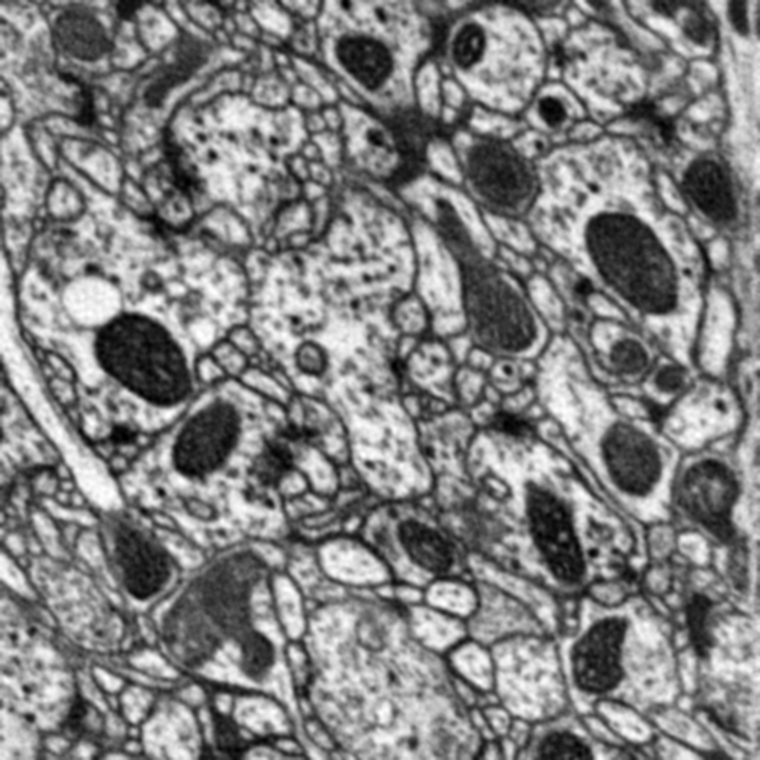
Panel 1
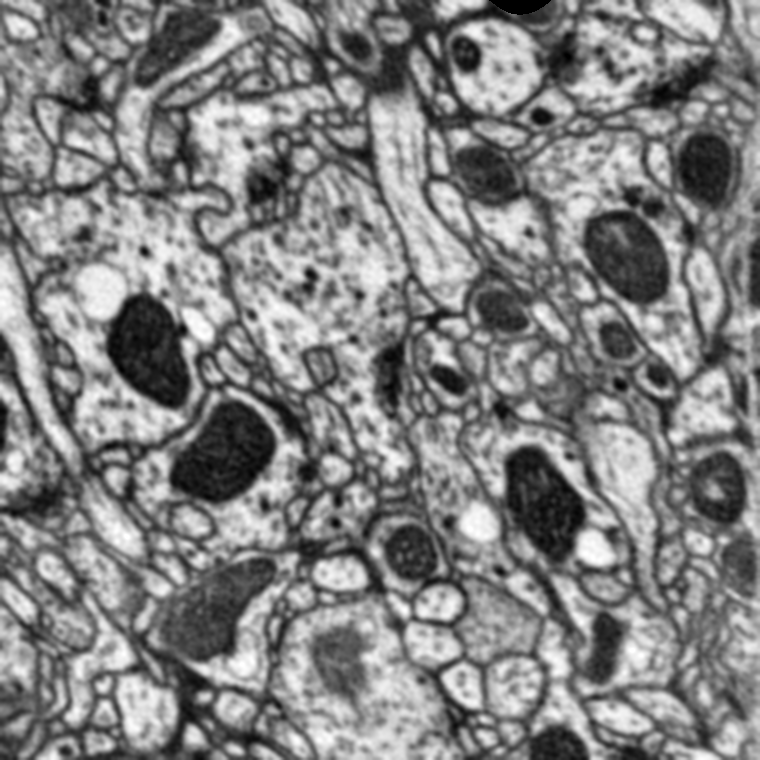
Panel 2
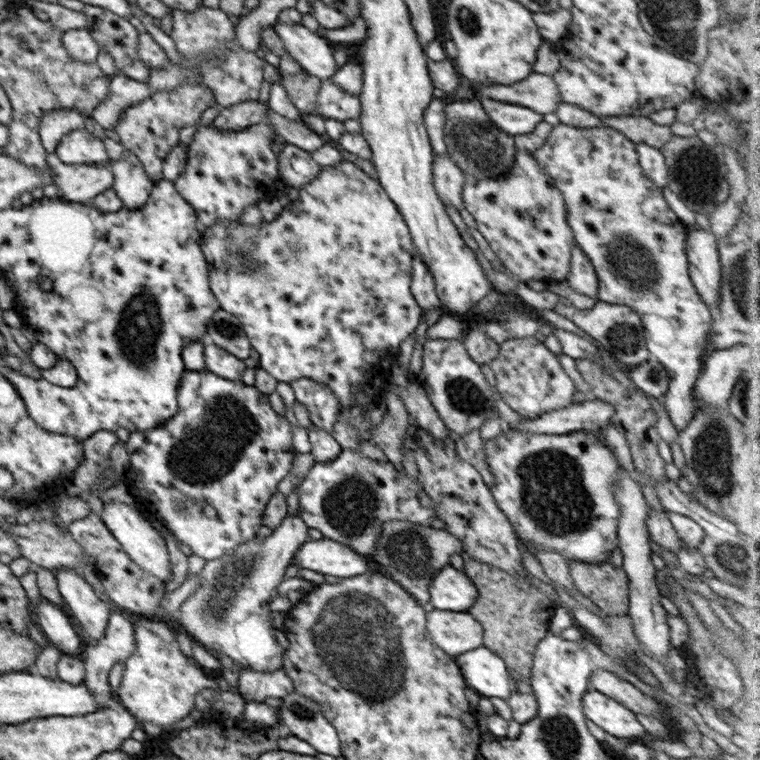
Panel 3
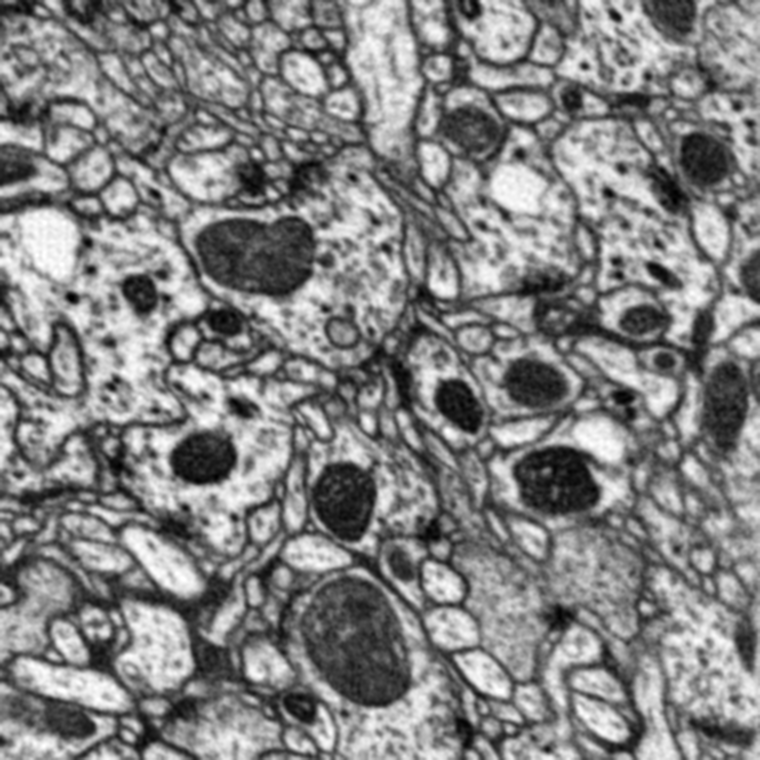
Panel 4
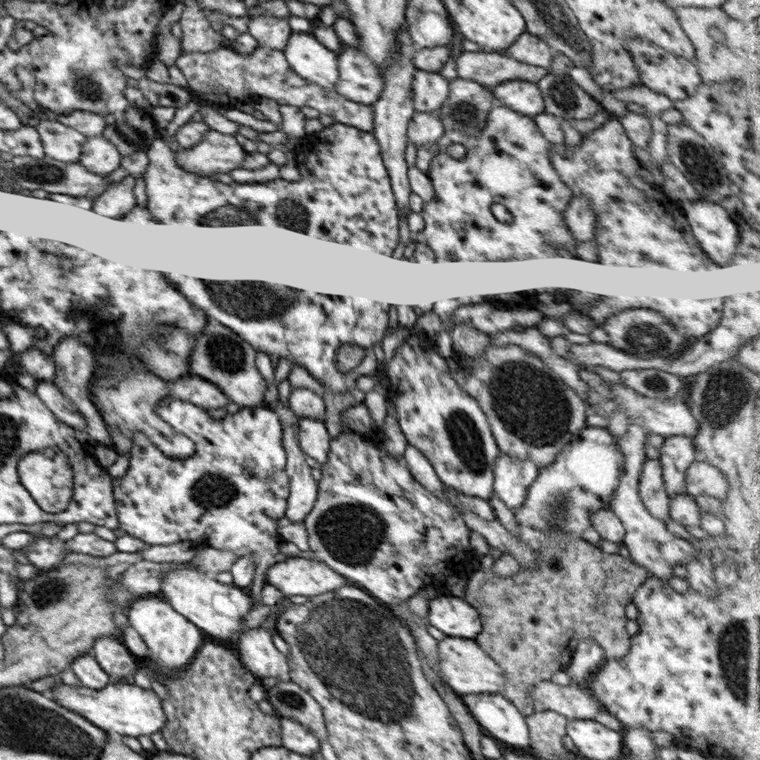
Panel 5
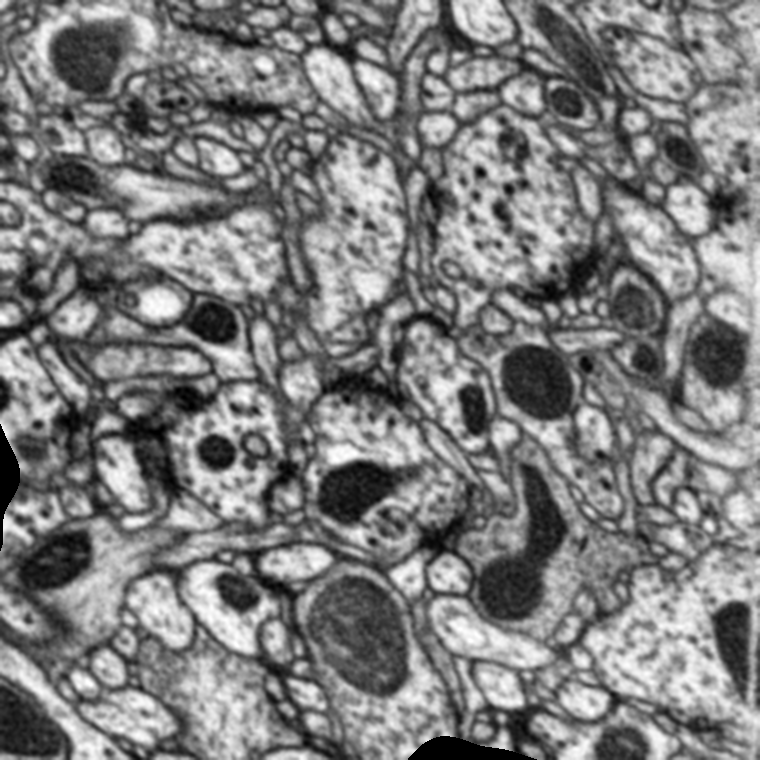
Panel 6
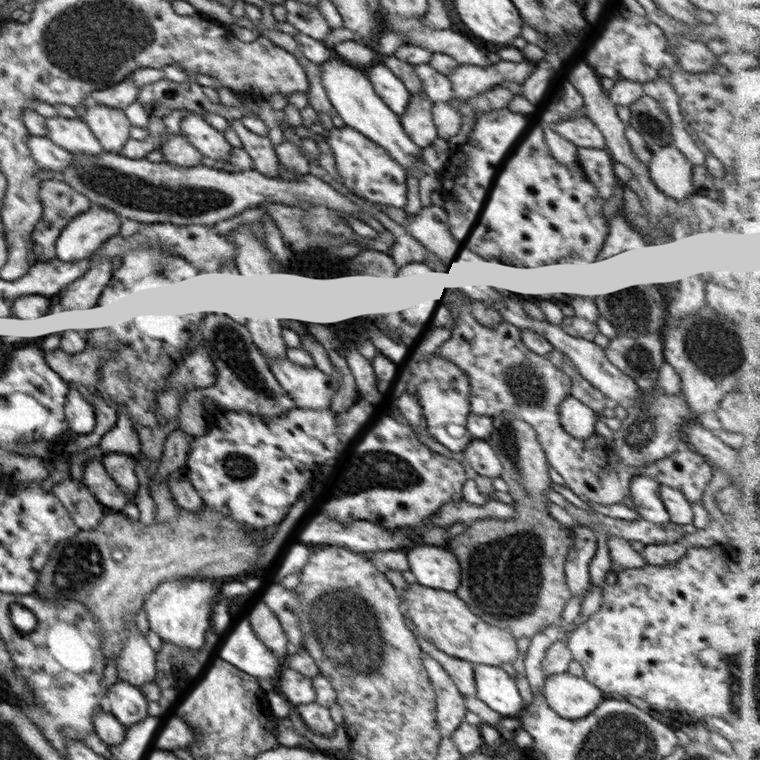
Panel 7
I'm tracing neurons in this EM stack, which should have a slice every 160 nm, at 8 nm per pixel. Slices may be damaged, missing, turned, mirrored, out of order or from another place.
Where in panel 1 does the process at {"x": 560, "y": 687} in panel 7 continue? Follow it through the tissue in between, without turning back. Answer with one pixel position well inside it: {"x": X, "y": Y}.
{"x": 633, "y": 727}

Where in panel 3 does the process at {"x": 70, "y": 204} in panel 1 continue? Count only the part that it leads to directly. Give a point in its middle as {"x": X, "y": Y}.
{"x": 78, "y": 183}

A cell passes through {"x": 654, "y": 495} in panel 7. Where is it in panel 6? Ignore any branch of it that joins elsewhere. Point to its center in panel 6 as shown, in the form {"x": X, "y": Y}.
{"x": 676, "y": 475}

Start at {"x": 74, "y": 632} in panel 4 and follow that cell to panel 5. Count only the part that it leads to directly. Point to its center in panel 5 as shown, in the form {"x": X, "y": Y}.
{"x": 90, "y": 675}

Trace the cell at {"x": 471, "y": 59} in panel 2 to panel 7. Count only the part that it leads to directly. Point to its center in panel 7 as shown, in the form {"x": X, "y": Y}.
{"x": 487, "y": 12}

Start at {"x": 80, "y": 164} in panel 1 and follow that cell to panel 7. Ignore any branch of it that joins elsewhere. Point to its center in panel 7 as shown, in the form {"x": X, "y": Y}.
{"x": 72, "y": 134}

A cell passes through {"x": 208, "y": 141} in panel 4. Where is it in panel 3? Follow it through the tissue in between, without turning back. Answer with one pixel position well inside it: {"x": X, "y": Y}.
{"x": 239, "y": 116}

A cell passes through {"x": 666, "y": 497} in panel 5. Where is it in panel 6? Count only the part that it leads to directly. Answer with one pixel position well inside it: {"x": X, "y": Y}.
{"x": 654, "y": 451}

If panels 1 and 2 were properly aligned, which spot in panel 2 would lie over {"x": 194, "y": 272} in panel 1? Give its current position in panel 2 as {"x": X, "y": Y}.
{"x": 194, "y": 261}

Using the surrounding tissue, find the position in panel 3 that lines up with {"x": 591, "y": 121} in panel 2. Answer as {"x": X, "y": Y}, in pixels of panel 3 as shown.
{"x": 589, "y": 120}

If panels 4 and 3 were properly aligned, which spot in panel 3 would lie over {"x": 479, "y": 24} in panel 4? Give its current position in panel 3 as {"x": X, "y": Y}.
{"x": 476, "y": 31}

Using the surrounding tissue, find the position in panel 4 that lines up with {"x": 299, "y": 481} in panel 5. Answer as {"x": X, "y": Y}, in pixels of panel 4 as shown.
{"x": 294, "y": 443}

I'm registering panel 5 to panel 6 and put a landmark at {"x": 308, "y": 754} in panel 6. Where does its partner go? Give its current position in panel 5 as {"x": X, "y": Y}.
{"x": 298, "y": 756}

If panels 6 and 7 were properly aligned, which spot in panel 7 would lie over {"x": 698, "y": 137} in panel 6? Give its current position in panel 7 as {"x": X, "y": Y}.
{"x": 682, "y": 120}

